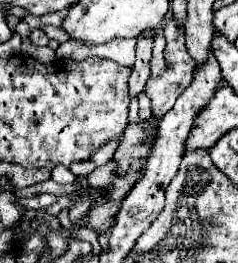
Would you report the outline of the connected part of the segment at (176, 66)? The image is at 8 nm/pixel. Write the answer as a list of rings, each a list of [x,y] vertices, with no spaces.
[[[167,18],[163,26],[163,36],[167,40],[167,70],[157,78],[151,76],[145,84],[145,94],[151,100],[151,110],[155,118],[163,118],[163,114],[173,108],[177,96],[191,84],[195,70],[195,60],[185,48],[185,34],[179,28],[179,20]]]

